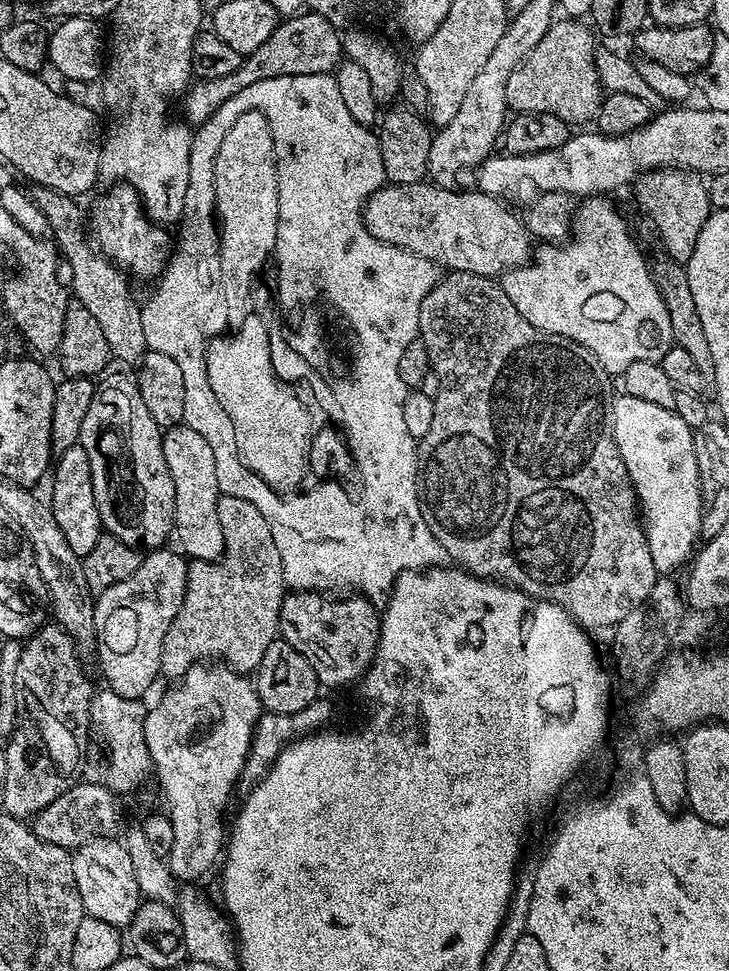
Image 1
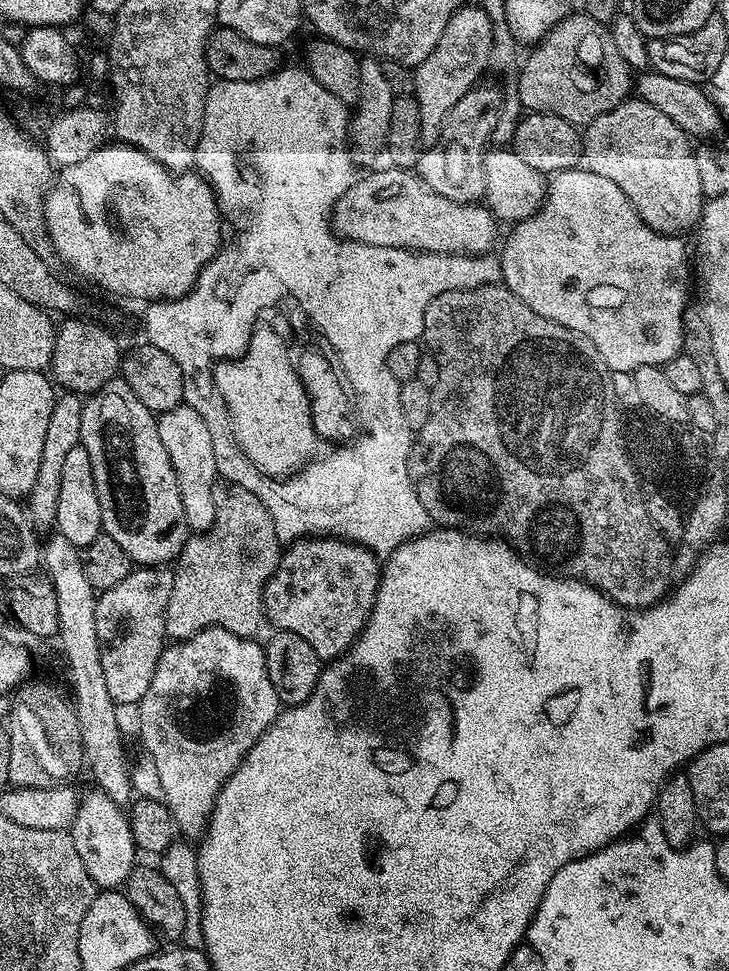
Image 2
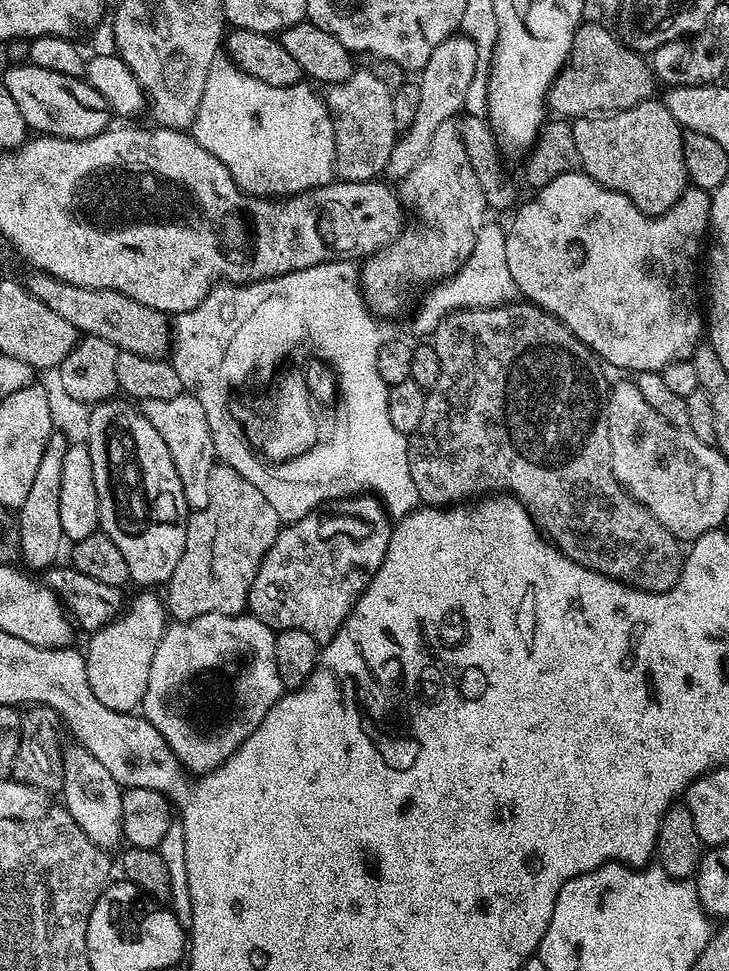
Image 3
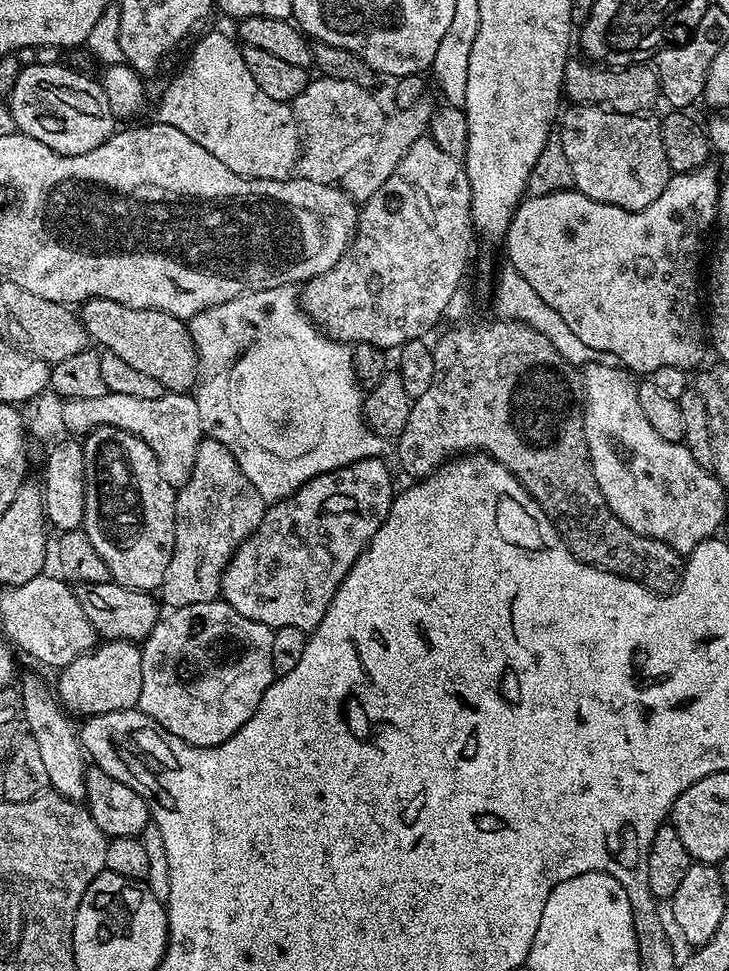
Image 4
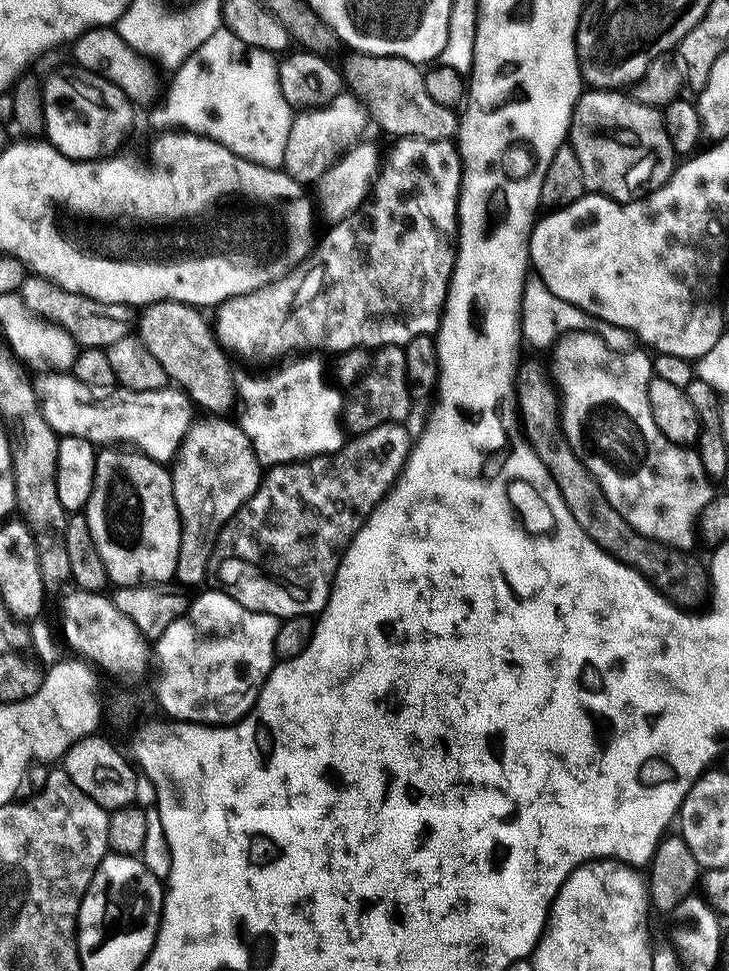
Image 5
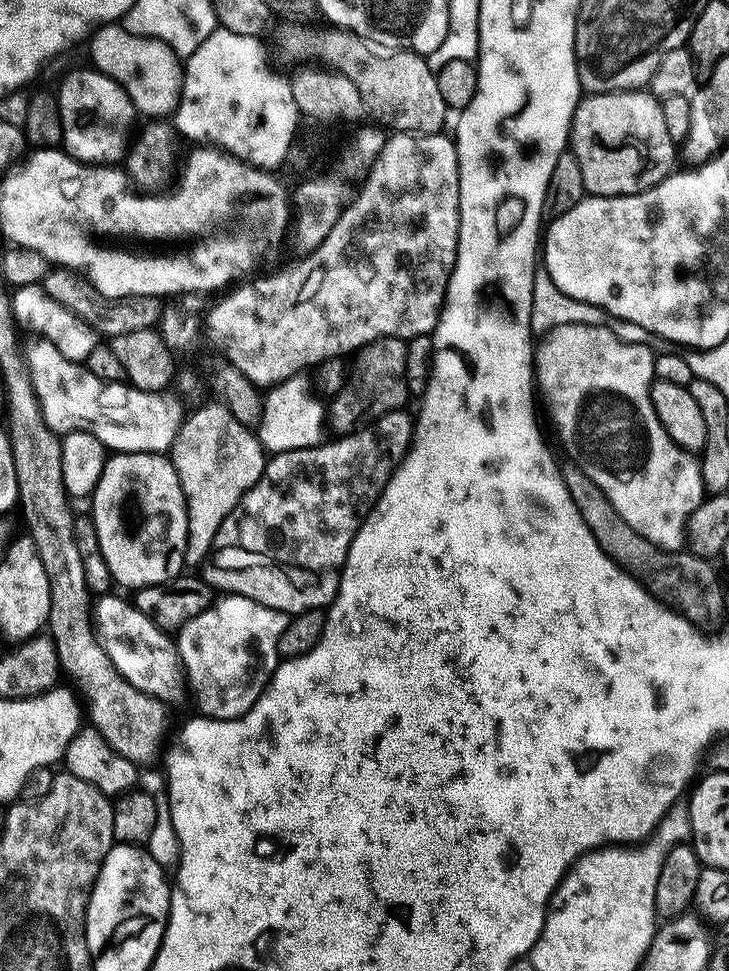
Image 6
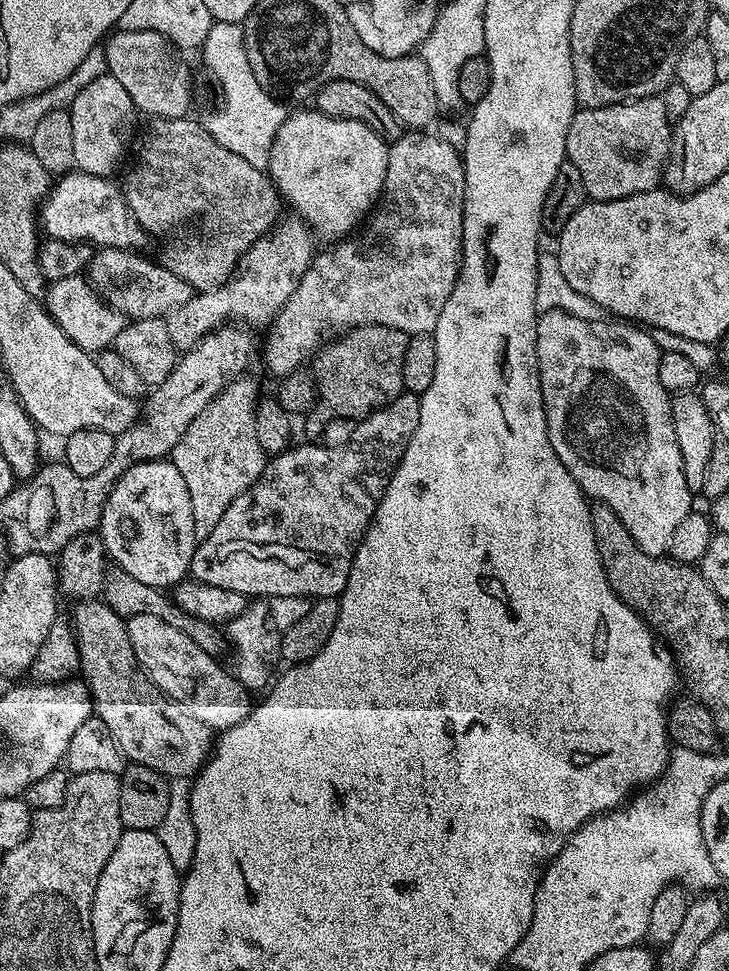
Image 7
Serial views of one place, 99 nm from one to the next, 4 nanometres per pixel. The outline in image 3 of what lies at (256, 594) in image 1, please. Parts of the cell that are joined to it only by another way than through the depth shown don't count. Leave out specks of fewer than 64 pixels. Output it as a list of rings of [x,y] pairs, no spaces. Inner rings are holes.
[[[213,464],[208,501],[189,515],[186,550],[166,585],[167,615],[176,622],[202,614],[241,615],[248,606],[254,574],[281,527],[281,518],[253,483],[226,464]]]

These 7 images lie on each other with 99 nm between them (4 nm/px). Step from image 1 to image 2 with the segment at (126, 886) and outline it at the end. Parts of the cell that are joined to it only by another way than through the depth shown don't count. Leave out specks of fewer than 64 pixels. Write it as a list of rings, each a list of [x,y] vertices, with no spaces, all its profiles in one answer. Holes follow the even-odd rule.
[[[94,788],[91,791],[81,797],[77,814],[68,831],[93,884],[102,890],[116,890],[125,885],[136,867],[138,849],[123,809],[101,790]]]

